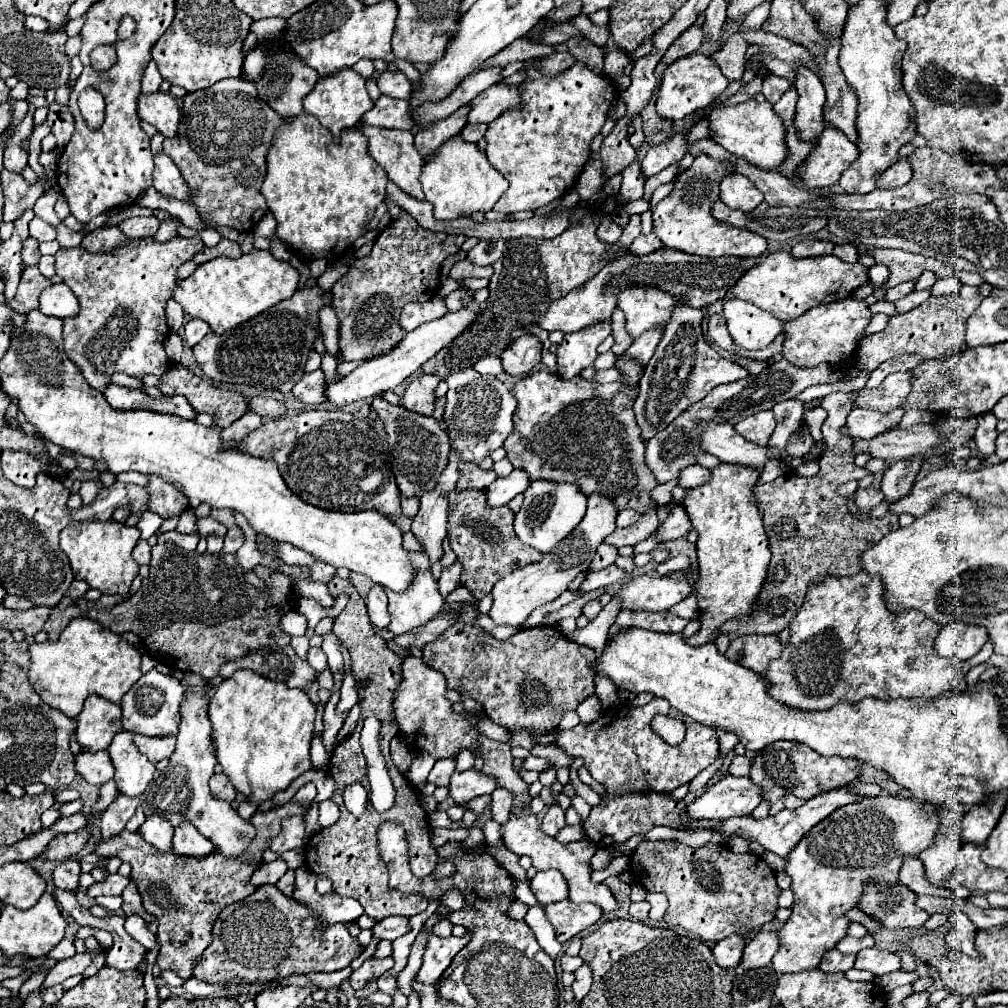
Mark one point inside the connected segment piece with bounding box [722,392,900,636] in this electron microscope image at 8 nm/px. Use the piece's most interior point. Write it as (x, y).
(813, 535)

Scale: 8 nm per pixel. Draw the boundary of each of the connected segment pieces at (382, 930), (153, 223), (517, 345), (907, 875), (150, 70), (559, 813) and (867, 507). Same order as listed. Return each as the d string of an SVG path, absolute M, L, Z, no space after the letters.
M388 916L374 924L372 936L376 940L396 940L398 936L404 936L408 932L408 918L404 916Z
M128 218L124 222L120 222L118 226L122 228L122 232L128 236L128 238L150 238L156 234L158 230L158 218Z
M520 336L502 354L502 366L506 374L514 378L528 376L542 360L542 342L536 336Z
M906 860L902 864L902 868L900 868L900 884L908 886L916 894L948 896L952 900L968 898L968 890L966 888L958 888L958 892L952 892L952 890L944 890L944 888L936 888L936 886L928 884L928 880L924 878L924 864L920 860Z
M150 62L148 68L144 70L144 76L142 76L142 92L150 92L150 94L158 92L160 82L162 82L162 76L160 76L156 64Z
M557 804L550 806L546 816L542 818L542 832L548 836L556 836L564 826L564 810Z
M872 486L866 488L866 490L858 490L858 492L856 492L856 498L854 498L854 502L856 502L856 506L858 506L858 510L860 510L862 514L870 512L870 510L872 510L874 506L878 506L882 500L884 500L884 494L882 494L880 490L874 490Z

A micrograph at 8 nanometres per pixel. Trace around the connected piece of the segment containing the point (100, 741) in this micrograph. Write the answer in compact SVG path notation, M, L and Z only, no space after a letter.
M90 694L84 702L82 714L76 718L76 740L86 752L106 750L112 736L122 728L120 704L108 702L96 694Z

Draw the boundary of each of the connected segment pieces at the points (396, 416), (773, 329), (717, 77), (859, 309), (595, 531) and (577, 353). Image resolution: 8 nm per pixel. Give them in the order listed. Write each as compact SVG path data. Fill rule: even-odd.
M374 398L370 406L374 412L378 412L378 416L384 422L390 446L390 462L400 492L404 496L422 496L424 492L432 490L448 462L450 444L444 428L438 424L438 420L412 414L404 406L392 406L384 398Z
M726 300L724 316L732 340L746 350L766 348L780 334L784 324L772 314L744 300Z
M694 52L690 56L676 60L674 64L670 64L664 70L662 84L660 84L658 98L656 98L656 112L662 118L672 120L672 122L682 120L690 112L696 112L696 110L712 104L716 98L720 98L726 92L728 84L730 84L728 78L724 78L724 74L720 74L720 68L716 66L716 62L710 56Z
M846 298L846 300L816 306L806 314L802 314L800 318L784 324L784 332L786 332L786 340L782 348L784 358L802 368L812 368L822 362L828 362L830 366L838 366L838 368L844 368L844 366L848 368L870 318L872 318L872 312L868 310L864 300Z
M590 496L588 510L586 510L582 522L576 526L576 530L572 530L572 534L568 534L568 538L564 538L564 542L556 544L552 548L552 552L544 554L544 558L540 562L530 564L524 570L516 570L496 582L496 586L492 588L494 604L488 612L488 616L496 624L522 626L522 622L530 616L532 610L556 600L568 588L568 584L576 578L576 574L588 570L596 548L602 544L602 540L608 534L614 532L616 516L618 516L618 510L614 508L614 504L608 498Z
M610 322L566 334L556 350L558 376L562 380L572 380L580 376L580 372L586 366L594 366L594 360L598 358L596 348L608 334L610 334Z

